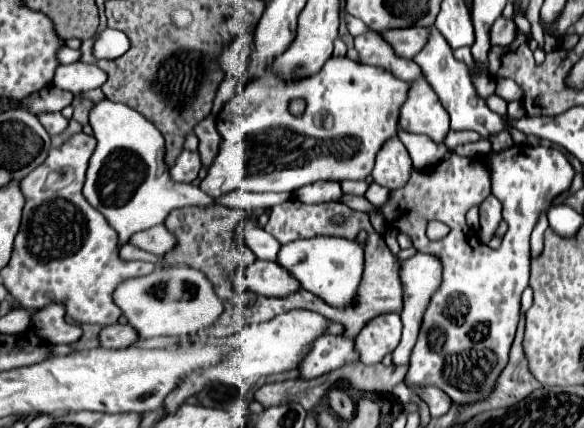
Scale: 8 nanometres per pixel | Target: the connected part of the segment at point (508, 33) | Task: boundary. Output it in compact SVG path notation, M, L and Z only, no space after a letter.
M499 17L495 23L493 23L493 27L491 27L491 45L501 45L501 47L505 47L505 45L509 45L511 41L513 41L513 33L515 33L515 23L513 23L513 19L503 19L503 17Z

